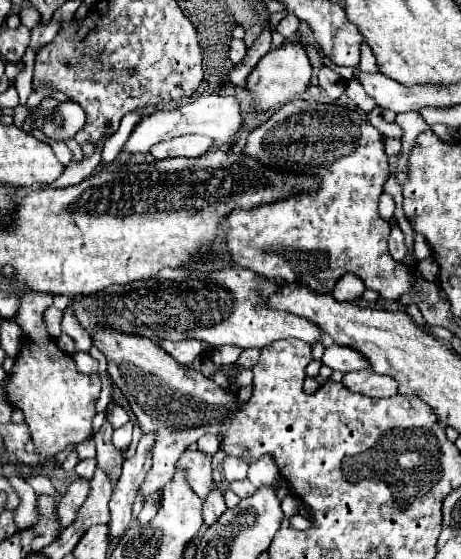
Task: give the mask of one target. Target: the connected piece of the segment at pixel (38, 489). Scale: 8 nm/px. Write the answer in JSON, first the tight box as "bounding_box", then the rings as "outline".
{"bounding_box":[28,474,60,498],"outline":[[[40,474],[40,476],[34,476],[34,478],[28,478],[28,484],[34,488],[36,494],[50,494],[54,498],[60,498],[60,494],[54,490],[52,482],[48,480],[48,476]]]}

